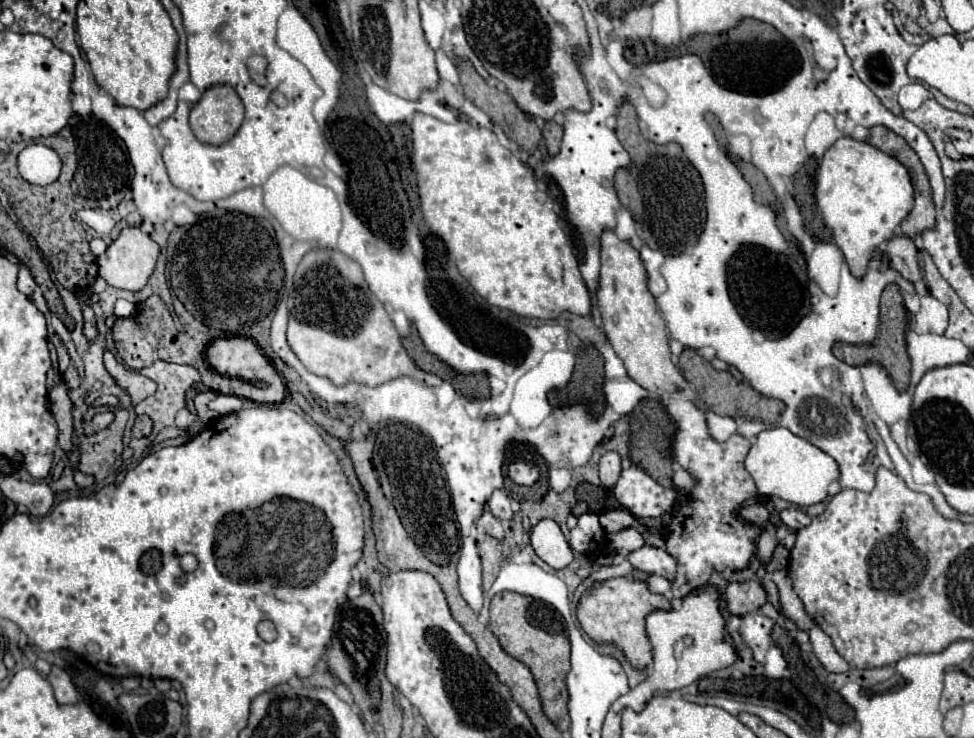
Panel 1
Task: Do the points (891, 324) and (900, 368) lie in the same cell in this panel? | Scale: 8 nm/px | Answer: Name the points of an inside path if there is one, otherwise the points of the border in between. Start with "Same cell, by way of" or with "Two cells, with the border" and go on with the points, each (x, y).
Same cell, by way of (895, 346)

